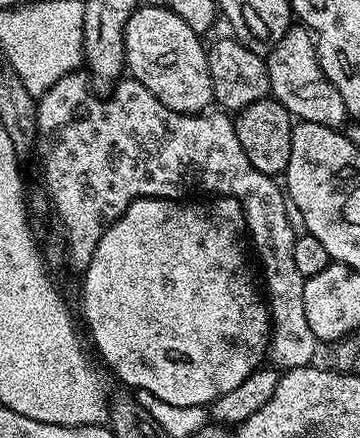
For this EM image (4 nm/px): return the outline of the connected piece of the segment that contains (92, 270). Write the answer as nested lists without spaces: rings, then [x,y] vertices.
[[[216,197],[209,207],[192,201],[177,201],[174,199],[135,199],[102,233],[88,266],[83,268],[84,275],[84,319],[88,322],[88,331],[92,334],[92,343],[98,354],[104,358],[104,363],[128,387],[137,387],[140,393],[152,395],[166,405],[179,407],[204,407],[210,405],[222,393],[230,393],[237,385],[242,385],[246,377],[265,362],[268,340],[272,329],[272,321],[268,313],[265,296],[252,284],[252,275],[248,272],[248,263],[244,260],[244,247],[240,244],[240,231],[245,230],[244,210],[240,202],[227,197]]]

